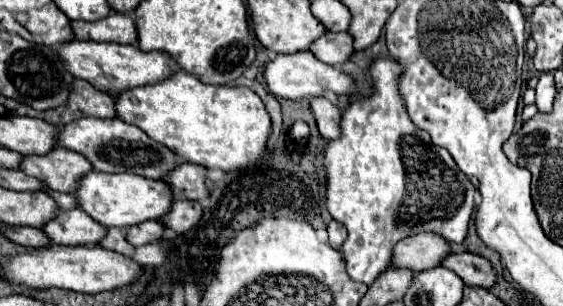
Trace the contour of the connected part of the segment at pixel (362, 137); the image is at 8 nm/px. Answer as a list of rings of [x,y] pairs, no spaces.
[[[379,55],[371,67],[373,93],[369,97],[355,97],[341,113],[341,135],[335,141],[327,141],[323,151],[323,165],[327,173],[327,201],[325,207],[329,215],[343,223],[349,231],[345,243],[341,245],[341,255],[347,263],[347,273],[353,281],[371,285],[377,275],[389,267],[389,257],[393,245],[405,237],[417,235],[421,231],[431,231],[445,237],[449,243],[463,243],[469,229],[469,219],[473,213],[475,187],[465,173],[459,171],[457,163],[447,149],[437,147],[429,141],[429,133],[417,129],[409,119],[405,103],[399,93],[401,65],[397,59]]]

